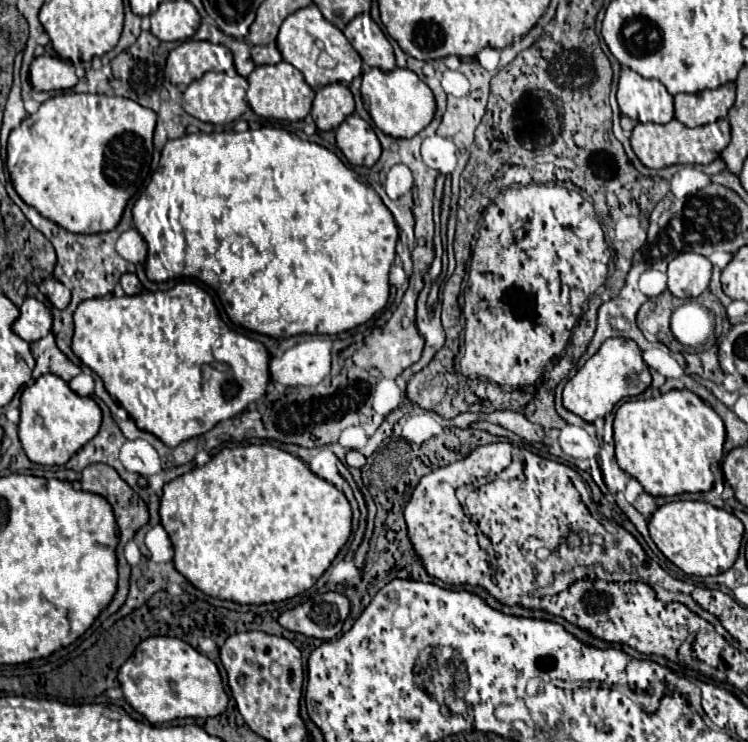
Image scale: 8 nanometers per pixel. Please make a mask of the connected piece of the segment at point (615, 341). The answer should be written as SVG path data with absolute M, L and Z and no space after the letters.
M608 338L600 350L576 372L574 378L568 380L562 392L564 406L586 422L594 422L596 418L604 418L612 412L618 400L632 398L650 388L652 376L648 372L646 362L642 360L642 350L634 340L628 338Z

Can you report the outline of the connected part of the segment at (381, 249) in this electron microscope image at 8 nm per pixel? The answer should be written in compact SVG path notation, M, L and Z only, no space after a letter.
M261 126L248 132L218 132L186 134L176 140L168 140L160 166L152 175L146 192L136 200L132 208L134 226L148 242L146 276L152 282L166 282L170 278L198 278L208 284L222 300L228 318L246 330L260 332L272 338L290 338L298 334L340 334L352 330L372 319L382 311L389 299L390 266L396 258L398 228L390 210L384 206L376 190L364 182L352 168L348 168L334 152L308 140L300 140L284 128Z

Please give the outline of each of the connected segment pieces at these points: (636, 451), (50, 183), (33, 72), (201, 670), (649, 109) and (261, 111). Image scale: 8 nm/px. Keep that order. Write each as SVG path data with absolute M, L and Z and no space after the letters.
M670 390L658 398L628 400L614 416L618 466L636 478L650 496L708 492L714 484L712 468L722 459L724 440L722 418L690 390Z
M58 94L58 96L42 102L38 112L26 116L22 120L22 124L20 124L20 130L16 128L16 130L10 132L8 146L6 146L6 152L8 152L6 166L8 166L8 172L10 172L12 186L14 186L14 190L18 192L18 196L26 204L34 206L44 218L48 218L54 224L66 228L68 232L74 232L74 234L110 232L110 230L114 230L118 226L128 200L134 194L138 194L148 184L148 180L150 180L150 162L152 162L152 150L154 150L154 146L152 146L154 126L156 126L156 112L150 110L150 108L142 108L134 100L126 100L126 98L120 98L120 96L104 96L104 94Z
M48 54L34 58L30 64L30 84L38 92L70 90L78 82L76 70L70 62L62 58L52 58Z
M150 636L142 640L134 654L120 666L118 670L118 682L124 694L124 700L138 712L142 714L150 724L162 724L170 722L176 718L208 718L208 716L218 716L226 710L228 706L228 696L222 686L222 678L218 674L218 668L210 658L194 650L190 644L170 638L170 636Z
M622 68L618 82L618 104L622 114L636 122L666 124L674 118L674 98L666 86L654 78L642 78L630 68Z
M278 62L274 66L256 66L248 76L248 84L250 88L246 92L246 102L258 116L278 120L304 120L310 112L314 90L304 82L302 72L288 62Z

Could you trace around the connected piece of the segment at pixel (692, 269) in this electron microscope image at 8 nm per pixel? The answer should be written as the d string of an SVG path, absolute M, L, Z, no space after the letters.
M686 252L668 264L668 290L682 300L700 296L710 282L712 264L706 256Z

